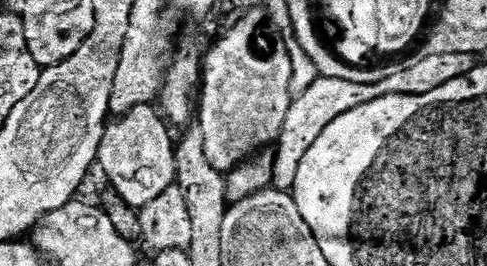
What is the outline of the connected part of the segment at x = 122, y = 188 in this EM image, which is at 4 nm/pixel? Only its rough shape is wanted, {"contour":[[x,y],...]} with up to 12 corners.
{"contour":[[153,105],[107,125],[97,165],[136,208],[175,185],[175,139]]}

